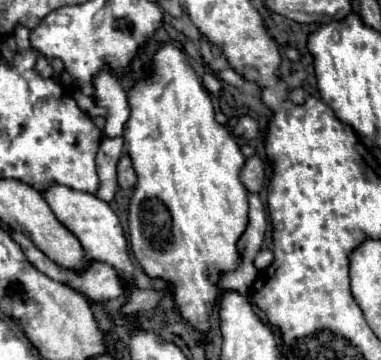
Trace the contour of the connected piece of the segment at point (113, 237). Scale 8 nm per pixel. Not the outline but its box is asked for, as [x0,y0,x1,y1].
[41,186,133,282]

